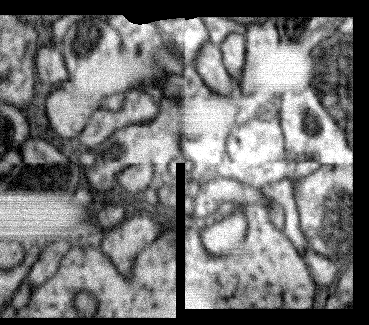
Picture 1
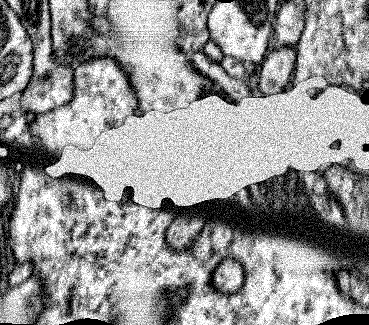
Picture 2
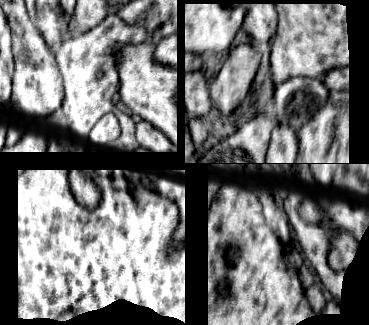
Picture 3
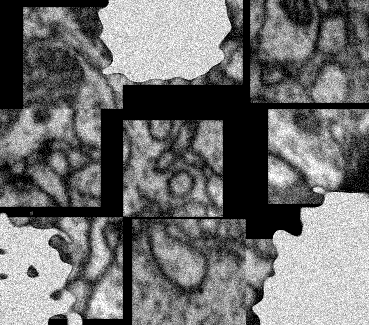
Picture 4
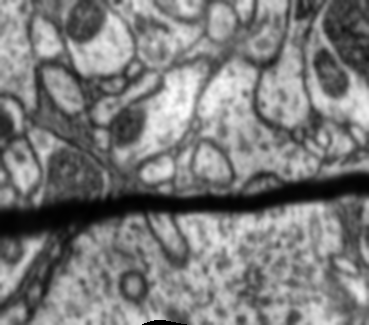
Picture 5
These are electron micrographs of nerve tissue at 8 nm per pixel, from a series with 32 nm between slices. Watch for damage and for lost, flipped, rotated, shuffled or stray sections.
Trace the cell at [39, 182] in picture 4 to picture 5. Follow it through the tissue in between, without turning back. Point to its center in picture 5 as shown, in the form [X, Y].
[340, 145]

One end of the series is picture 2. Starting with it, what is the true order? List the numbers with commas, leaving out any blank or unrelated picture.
2, 5, 3, 1, 4

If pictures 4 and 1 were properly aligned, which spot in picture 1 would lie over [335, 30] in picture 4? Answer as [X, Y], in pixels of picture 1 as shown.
[48, 65]

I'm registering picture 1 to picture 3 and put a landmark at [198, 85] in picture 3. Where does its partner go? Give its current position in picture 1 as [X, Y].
[95, 120]

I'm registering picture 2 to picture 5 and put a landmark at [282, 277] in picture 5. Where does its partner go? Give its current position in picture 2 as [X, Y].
[74, 271]

